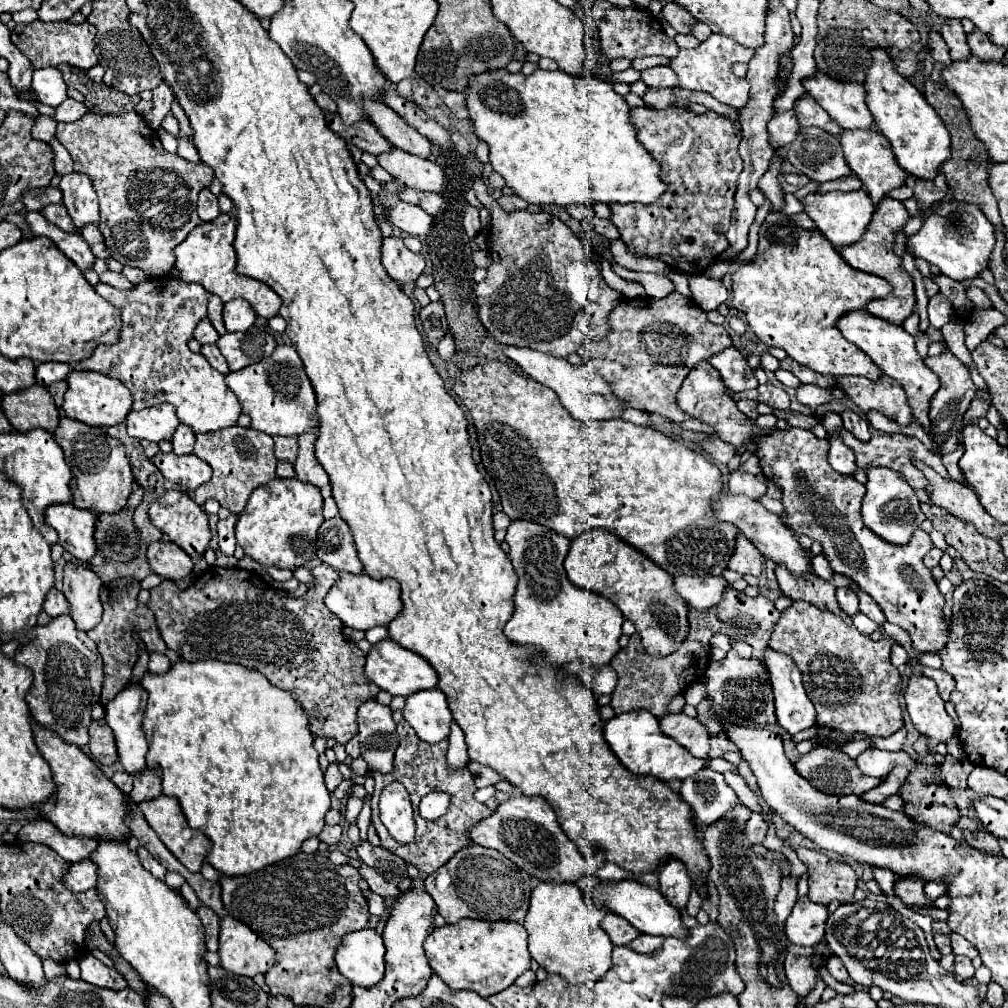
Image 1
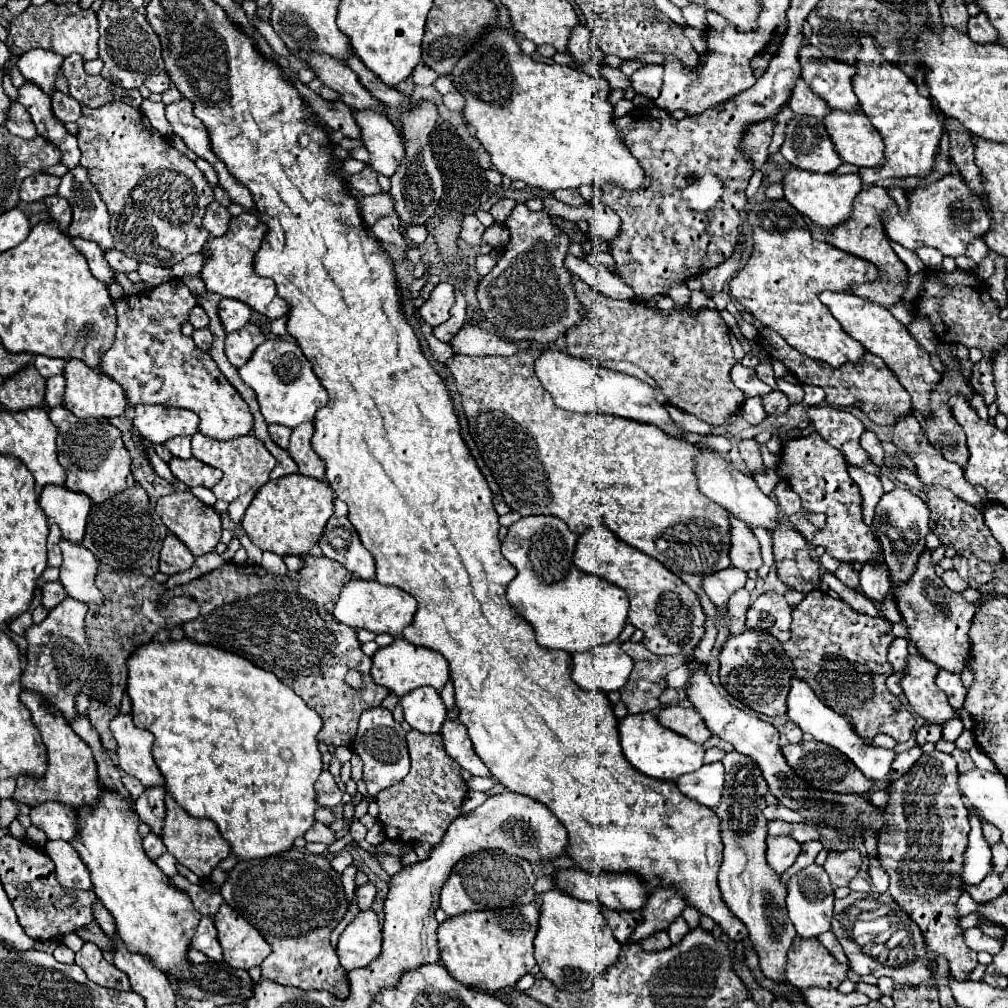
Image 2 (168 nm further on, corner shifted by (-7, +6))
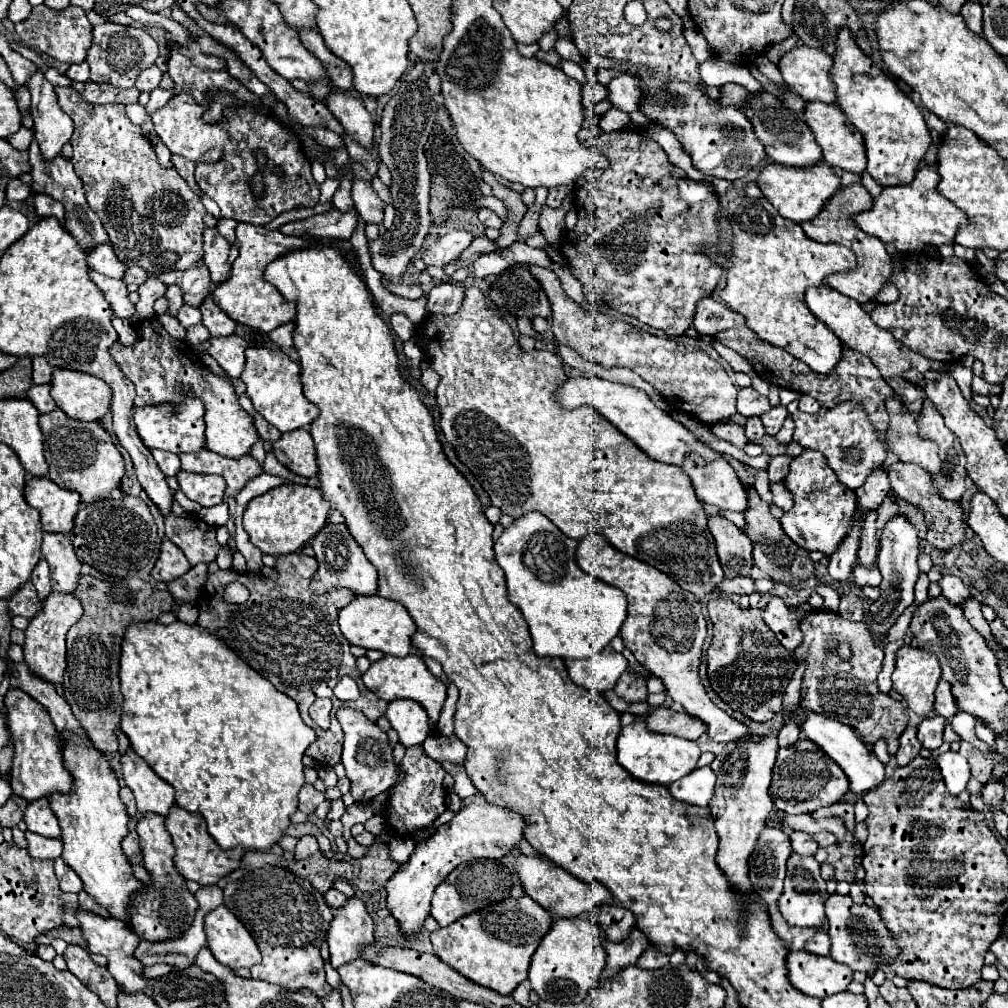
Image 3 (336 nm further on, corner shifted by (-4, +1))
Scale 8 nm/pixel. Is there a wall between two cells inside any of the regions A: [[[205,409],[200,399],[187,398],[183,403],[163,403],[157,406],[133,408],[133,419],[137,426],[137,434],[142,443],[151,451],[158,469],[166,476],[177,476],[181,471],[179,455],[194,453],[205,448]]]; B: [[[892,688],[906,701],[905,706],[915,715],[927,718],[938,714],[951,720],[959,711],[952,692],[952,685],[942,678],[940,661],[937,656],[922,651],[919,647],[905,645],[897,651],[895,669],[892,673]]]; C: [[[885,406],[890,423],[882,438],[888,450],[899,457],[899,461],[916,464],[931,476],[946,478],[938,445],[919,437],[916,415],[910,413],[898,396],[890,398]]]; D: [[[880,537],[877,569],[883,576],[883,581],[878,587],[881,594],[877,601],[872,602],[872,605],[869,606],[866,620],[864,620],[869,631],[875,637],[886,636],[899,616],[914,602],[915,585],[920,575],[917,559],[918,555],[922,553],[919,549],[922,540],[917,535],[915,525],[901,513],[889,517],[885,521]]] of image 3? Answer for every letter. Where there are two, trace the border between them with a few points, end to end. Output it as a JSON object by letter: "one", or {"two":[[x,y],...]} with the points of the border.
{"A":{"two":[[150,450],[152,448],[160,448],[178,455]]},"B":{"two":[[941,677],[937,681],[934,690],[933,706],[936,713]]},"C":"one","D":"one"}

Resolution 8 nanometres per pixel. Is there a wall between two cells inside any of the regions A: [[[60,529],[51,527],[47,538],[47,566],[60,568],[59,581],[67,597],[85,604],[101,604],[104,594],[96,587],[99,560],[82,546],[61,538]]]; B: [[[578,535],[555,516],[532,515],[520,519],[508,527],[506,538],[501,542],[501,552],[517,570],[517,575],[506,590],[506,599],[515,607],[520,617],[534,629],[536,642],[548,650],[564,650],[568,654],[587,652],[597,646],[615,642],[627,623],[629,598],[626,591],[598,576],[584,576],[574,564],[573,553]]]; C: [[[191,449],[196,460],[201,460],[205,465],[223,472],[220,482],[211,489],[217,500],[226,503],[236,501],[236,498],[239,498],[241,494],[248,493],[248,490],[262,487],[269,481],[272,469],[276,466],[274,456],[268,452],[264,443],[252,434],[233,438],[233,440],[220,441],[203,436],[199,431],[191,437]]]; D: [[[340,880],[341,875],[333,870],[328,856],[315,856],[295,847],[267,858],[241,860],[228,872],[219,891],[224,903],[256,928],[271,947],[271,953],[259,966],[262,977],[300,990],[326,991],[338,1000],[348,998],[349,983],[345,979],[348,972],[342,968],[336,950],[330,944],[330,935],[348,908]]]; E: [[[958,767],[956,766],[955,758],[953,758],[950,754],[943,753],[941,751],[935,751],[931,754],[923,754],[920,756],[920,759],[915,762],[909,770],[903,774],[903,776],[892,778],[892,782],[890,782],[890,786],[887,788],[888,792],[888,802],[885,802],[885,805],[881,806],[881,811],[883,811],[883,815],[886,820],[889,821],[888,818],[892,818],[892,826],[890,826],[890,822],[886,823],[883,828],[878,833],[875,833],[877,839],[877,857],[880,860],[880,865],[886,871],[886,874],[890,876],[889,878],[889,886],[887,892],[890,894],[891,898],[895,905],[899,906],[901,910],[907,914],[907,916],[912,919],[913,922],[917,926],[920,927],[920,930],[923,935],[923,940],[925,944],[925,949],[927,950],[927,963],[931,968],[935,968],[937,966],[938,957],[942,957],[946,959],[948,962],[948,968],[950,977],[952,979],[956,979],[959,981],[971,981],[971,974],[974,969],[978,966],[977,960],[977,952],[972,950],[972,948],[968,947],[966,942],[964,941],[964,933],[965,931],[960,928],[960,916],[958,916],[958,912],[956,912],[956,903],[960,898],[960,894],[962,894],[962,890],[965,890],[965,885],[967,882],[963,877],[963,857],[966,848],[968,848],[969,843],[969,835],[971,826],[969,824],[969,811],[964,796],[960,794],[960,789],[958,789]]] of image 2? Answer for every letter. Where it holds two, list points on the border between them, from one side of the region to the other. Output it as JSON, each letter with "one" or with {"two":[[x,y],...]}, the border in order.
{"A":{"two":[[61,538],[58,541],[62,559],[59,567]]},"B":"one","C":"one","D":"one","E":"one"}

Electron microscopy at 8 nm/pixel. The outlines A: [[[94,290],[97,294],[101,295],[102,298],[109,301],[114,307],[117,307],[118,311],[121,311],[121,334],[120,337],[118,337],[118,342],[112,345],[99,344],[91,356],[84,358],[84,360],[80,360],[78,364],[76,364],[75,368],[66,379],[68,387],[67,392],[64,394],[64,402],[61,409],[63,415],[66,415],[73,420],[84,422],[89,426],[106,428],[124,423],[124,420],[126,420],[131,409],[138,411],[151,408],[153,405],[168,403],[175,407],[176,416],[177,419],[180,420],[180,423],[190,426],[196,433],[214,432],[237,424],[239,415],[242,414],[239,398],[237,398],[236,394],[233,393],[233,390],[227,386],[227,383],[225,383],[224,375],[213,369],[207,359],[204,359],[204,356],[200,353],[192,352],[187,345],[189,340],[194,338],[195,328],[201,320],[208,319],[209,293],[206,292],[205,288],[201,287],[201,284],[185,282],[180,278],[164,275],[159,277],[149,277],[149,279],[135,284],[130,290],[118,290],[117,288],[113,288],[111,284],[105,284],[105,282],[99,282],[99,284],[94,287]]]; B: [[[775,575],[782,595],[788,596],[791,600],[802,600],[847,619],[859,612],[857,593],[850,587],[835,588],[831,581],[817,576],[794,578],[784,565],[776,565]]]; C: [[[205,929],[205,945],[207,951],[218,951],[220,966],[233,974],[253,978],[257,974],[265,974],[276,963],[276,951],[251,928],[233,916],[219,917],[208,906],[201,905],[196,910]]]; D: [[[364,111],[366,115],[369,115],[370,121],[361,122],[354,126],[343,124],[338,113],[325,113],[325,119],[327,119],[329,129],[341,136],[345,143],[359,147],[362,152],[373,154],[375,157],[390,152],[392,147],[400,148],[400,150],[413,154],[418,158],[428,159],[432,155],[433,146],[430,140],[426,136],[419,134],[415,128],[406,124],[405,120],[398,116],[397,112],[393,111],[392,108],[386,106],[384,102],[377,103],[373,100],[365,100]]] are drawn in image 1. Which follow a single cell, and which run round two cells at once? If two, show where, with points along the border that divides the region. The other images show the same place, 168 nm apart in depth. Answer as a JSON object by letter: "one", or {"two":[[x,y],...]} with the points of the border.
{"A":{"two":[[75,368],[99,371],[107,376],[118,379],[130,392],[132,408]]},"B":{"two":[[836,588],[836,601],[845,617]]},"C":{"two":[[220,917],[219,934],[218,950]]},"D":{"two":[[369,121],[381,133],[393,146]]}}

